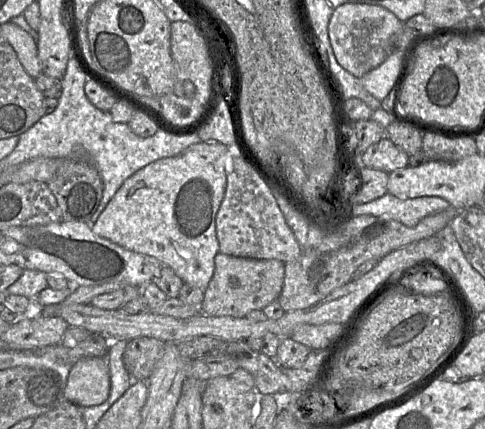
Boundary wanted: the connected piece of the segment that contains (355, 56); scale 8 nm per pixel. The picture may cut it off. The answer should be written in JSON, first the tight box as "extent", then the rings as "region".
{"extent":[328,3,401,78],"region":[[[345,3],[332,13],[328,35],[338,63],[354,76],[361,78],[383,63],[398,45],[401,22],[384,7],[365,3]]]}

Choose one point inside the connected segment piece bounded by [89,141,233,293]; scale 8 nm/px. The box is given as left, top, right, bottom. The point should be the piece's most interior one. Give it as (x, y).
(167, 210)

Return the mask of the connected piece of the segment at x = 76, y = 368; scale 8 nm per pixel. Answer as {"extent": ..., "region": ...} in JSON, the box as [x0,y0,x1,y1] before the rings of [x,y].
{"extent":[65,355,110,406],"region":[[[107,355],[85,357],[75,363],[65,383],[65,398],[77,406],[104,403],[110,394],[110,369]]]}

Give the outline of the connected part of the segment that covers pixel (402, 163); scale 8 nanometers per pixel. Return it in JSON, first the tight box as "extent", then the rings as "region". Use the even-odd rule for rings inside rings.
{"extent":[360,136,409,173],"region":[[[387,136],[370,145],[360,156],[362,166],[390,173],[408,166],[409,155],[395,145]]]}

